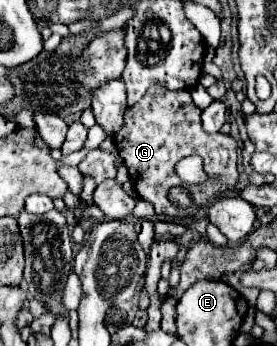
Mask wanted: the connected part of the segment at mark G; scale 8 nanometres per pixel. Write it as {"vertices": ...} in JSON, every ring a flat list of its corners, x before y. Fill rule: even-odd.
{"vertices":[[154,83,146,95,134,105,126,109,124,127,114,139,124,165,128,167,130,181,136,193,150,201,160,219,180,221,186,217,194,217,202,207,208,207,214,199,224,193,236,193,238,185,238,143,232,135,224,133,206,133,202,131,201,110,192,103,188,91,170,91,162,83],[188,155,200,155,204,159,204,171,210,177,218,177,218,183,204,185,186,185,194,197,194,205,190,209,176,209,168,201,168,189,174,185,182,185,182,179,176,173,176,163]]}

